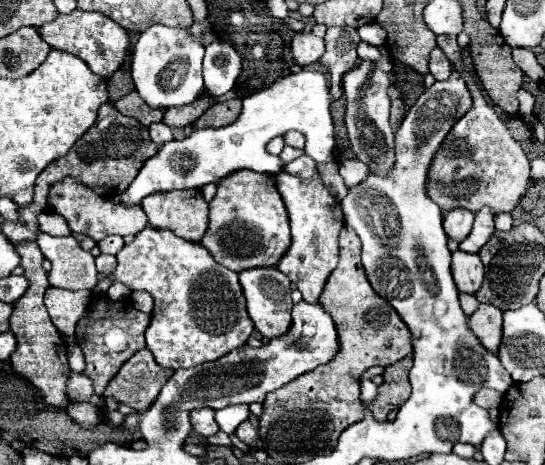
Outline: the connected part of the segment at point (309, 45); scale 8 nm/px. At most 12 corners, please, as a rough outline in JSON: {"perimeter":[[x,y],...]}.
{"perimeter":[[296,33],[290,53],[300,67],[316,63],[324,39]]}

